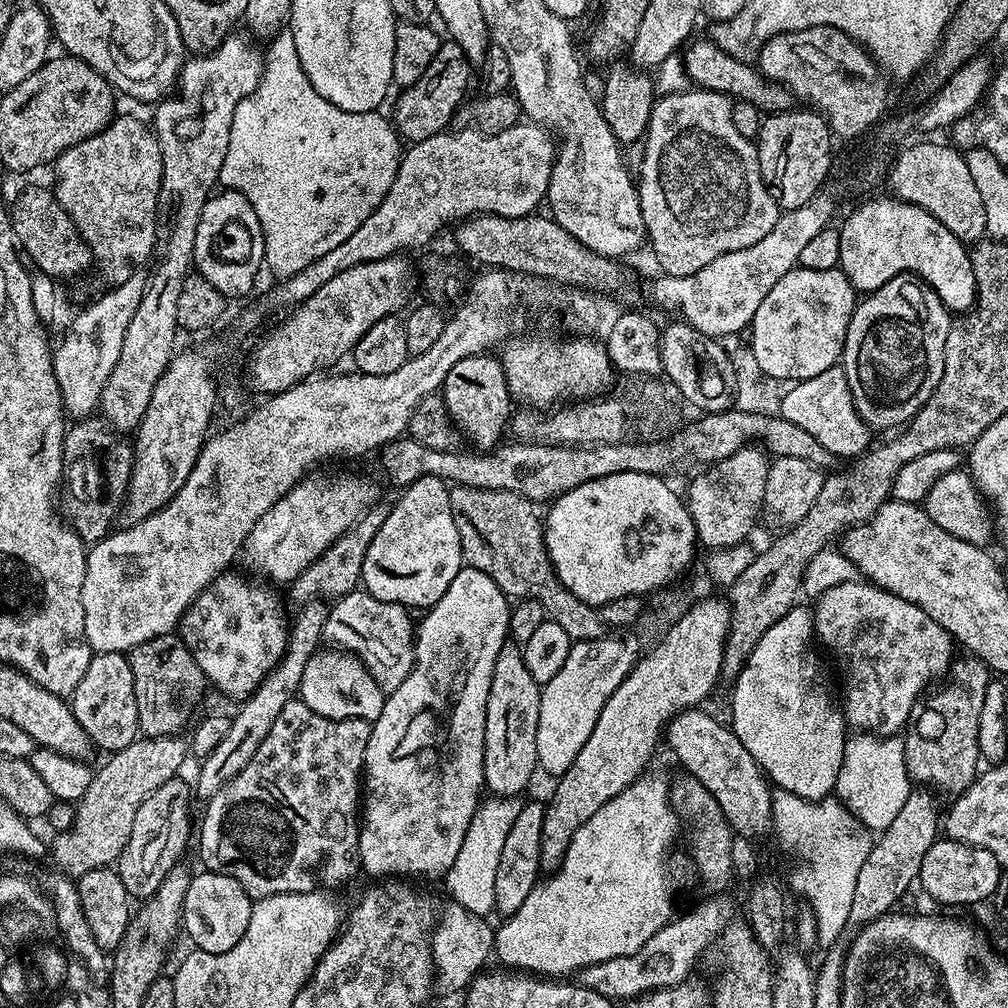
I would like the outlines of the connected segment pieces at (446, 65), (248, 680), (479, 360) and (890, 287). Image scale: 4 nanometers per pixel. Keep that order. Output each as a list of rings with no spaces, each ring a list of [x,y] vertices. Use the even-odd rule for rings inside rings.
[[[451,42],[441,43],[434,62],[426,66],[426,74],[422,74],[418,82],[399,93],[400,97],[396,100],[396,116],[394,115],[397,133],[405,141],[415,142],[445,131],[453,123],[457,108],[465,103],[464,91],[468,88],[468,79],[471,78],[472,72],[474,66],[466,58],[462,46]]]
[[[225,570],[204,589],[203,592],[197,596],[195,602],[184,611],[184,616],[181,617],[178,625],[178,635],[184,640],[184,645],[191,650],[194,654],[194,658],[198,662],[198,666],[204,671],[204,679],[209,685],[212,684],[220,692],[225,692],[230,699],[236,700],[235,702],[243,702],[248,697],[254,694],[254,690],[258,690],[258,686],[265,680],[268,675],[274,670],[274,666],[280,659],[284,657],[284,651],[288,645],[288,634],[290,631],[290,620],[284,617],[284,604],[280,601],[280,596],[272,588],[251,588],[246,581],[240,576],[235,576],[232,570]]]
[[[481,354],[462,358],[462,362],[457,362],[450,374],[446,374],[442,395],[448,417],[467,440],[469,438],[475,449],[492,450],[501,443],[500,435],[508,424],[514,397],[508,391],[504,368],[495,355]]]
[[[911,274],[890,278],[890,282],[886,282],[886,286],[867,293],[867,295],[857,303],[854,314],[850,318],[850,326],[846,330],[842,367],[846,374],[846,382],[850,382],[850,394],[854,398],[854,406],[869,429],[876,430],[876,428],[896,427],[896,429],[899,429],[901,426],[907,425],[908,421],[918,414],[918,410],[921,406],[931,398],[934,394],[934,390],[938,386],[938,382],[942,378],[942,366],[944,365],[944,355],[946,354],[946,334],[950,330],[952,321],[953,317],[950,315],[947,306],[938,298],[936,291],[928,284],[925,284],[920,277]]]

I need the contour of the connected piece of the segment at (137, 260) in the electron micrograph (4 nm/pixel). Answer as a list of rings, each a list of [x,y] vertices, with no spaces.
[[[117,115],[111,124],[107,124],[98,134],[94,134],[90,138],[86,138],[82,142],[78,142],[74,146],[70,146],[62,155],[54,162],[56,168],[56,185],[54,191],[56,200],[66,210],[66,214],[70,214],[70,218],[76,231],[79,232],[81,238],[88,244],[88,249],[92,251],[92,258],[95,267],[100,267],[100,272],[109,280],[109,285],[115,286],[126,282],[130,278],[132,272],[137,271],[144,263],[148,255],[153,255],[154,247],[158,242],[158,232],[156,236],[156,207],[160,204],[160,196],[162,197],[162,185],[164,182],[164,167],[162,166],[162,150],[160,144],[156,140],[156,133],[151,127],[148,128],[140,120],[135,120],[132,116]]]

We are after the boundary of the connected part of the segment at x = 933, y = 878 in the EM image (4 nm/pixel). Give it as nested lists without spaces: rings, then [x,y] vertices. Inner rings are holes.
[[[938,838],[930,850],[926,850],[926,858],[922,858],[918,884],[924,887],[930,899],[940,904],[980,904],[983,900],[984,903],[991,901],[1001,871],[1001,864],[990,850],[949,838]]]

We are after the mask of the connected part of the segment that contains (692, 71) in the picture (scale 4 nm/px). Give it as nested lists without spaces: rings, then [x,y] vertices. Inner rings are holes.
[[[693,39],[682,54],[684,70],[689,81],[697,87],[706,88],[712,92],[722,93],[733,99],[753,102],[761,112],[771,114],[773,112],[789,111],[794,103],[794,97],[783,84],[767,80],[761,73],[747,61],[738,60],[728,52],[721,50],[715,41]]]

